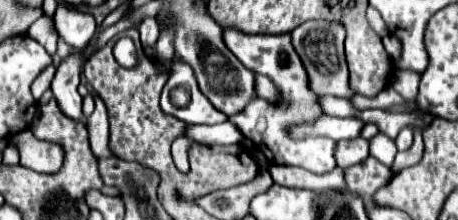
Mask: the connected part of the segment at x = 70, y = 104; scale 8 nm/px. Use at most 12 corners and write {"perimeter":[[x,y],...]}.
{"perimeter":[[95,41],[79,55],[73,53],[57,67],[51,91],[61,111],[85,121],[81,113],[83,63]]}

